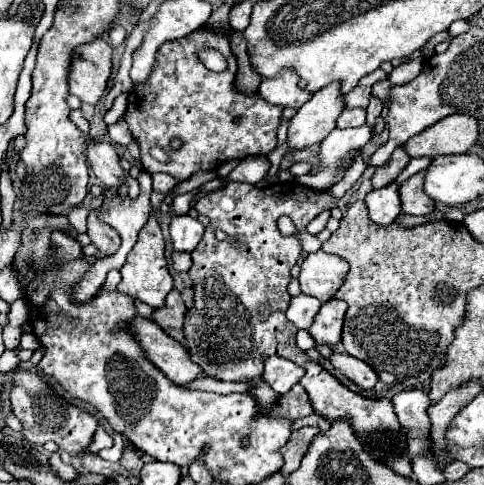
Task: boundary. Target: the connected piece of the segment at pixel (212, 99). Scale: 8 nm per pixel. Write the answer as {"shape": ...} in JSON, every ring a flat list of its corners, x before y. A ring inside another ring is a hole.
{"shape":[[207,28,189,34,189,38,167,42,157,50,153,74,145,84,131,90,125,114,131,134,141,148,143,170,149,174,167,172,185,180,199,170,217,170,231,158,245,158,261,152,269,154,277,146,277,128,283,108,267,104,259,94,245,96,233,90,235,72,237,64,229,40,221,32,211,32],[205,48,219,50,227,60,227,70,211,72,205,68,197,56,197,52],[175,138,183,142,179,150,171,148,171,140],[153,146,161,146,171,156,171,162,163,164,151,158,149,150]]}

